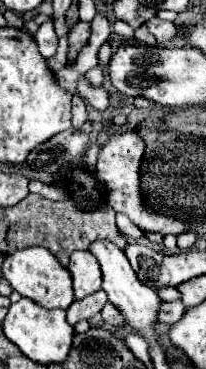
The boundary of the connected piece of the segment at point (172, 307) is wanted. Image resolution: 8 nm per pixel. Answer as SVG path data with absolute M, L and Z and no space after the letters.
M175 300L175 302L163 302L161 304L161 312L159 312L159 320L175 324L175 322L179 322L179 318L183 318L185 310L187 308L179 300Z

